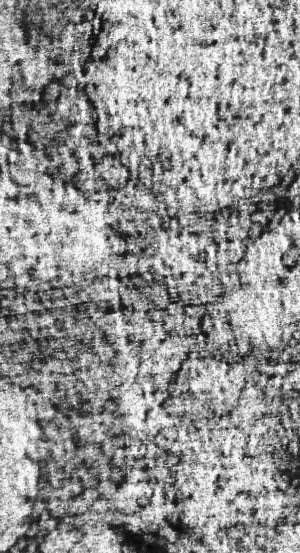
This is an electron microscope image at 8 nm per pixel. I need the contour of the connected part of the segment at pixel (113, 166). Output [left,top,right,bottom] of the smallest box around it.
[95,156,129,190]

